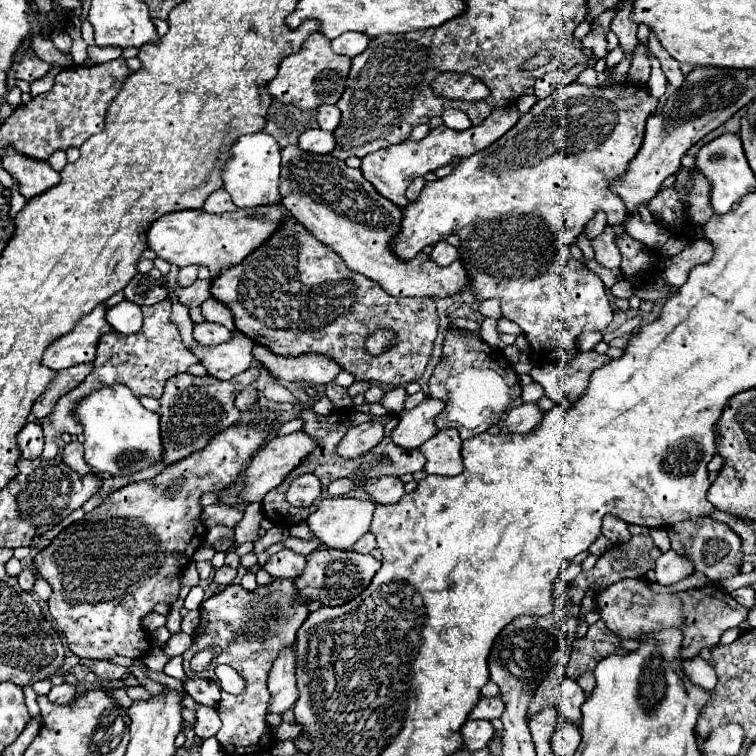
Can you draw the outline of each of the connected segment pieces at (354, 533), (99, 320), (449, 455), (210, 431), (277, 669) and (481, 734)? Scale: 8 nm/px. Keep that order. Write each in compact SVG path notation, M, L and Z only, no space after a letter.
M353 497L323 499L319 509L307 517L307 525L327 547L351 549L369 531L375 507L373 501Z
M99 303L89 317L83 317L77 323L73 331L69 331L61 339L57 339L53 345L49 345L43 357L43 365L59 371L79 363L93 361L99 339L105 333L113 331L113 327L107 325L105 313L107 313L107 305Z
M457 429L437 431L425 445L419 447L425 455L425 471L435 475L459 475L463 471L461 461L461 437Z
M249 367L247 371L235 375L229 381L219 381L215 377L195 377L189 373L175 375L167 381L165 393L159 399L161 403L161 437L167 457L165 463L175 463L183 457L189 457L195 451L201 451L217 433L225 431L227 427L239 423L241 411L233 405L237 393L249 387L259 377L259 369Z
M287 649L275 659L275 665L269 675L269 709L271 713L285 713L297 701L297 687L295 687L295 649Z
M469 719L463 727L461 727L461 735L463 735L463 743L469 751L479 751L483 749L491 737L493 737L495 729L489 721L485 719Z

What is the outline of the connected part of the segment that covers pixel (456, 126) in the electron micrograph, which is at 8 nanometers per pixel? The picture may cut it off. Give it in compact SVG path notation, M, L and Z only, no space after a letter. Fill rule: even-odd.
M447 109L443 115L443 125L447 125L449 129L453 131L463 131L463 129L469 129L471 127L471 121L469 117L463 113L463 111L455 111L455 109Z

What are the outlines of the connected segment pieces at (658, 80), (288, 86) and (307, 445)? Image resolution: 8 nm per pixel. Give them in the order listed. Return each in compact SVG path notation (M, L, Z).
M651 57L651 69L653 71L651 71L651 77L647 81L647 89L649 89L651 97L659 99L667 89L667 79L665 79L665 75L663 75L663 71L659 67L659 61L655 57Z
M317 31L307 37L307 41L301 45L297 53L281 61L277 77L265 85L265 91L271 97L279 99L281 103L293 103L299 109L317 109L321 105L335 105L345 91L349 69L351 59L333 53L329 39L321 31Z
M297 431L297 433L291 433L291 435L285 435L285 437L275 437L271 439L265 447L261 447L247 471L245 471L245 483L243 483L243 491L239 493L239 499L247 501L247 503L253 503L253 501L261 501L271 489L279 487L281 481L301 463L303 457L307 457L307 453L315 447L315 441L311 441L311 437L307 437L303 431Z

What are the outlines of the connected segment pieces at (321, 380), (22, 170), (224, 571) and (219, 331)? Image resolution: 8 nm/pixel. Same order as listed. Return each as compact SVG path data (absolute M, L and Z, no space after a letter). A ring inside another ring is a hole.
M257 345L255 359L263 363L275 377L285 381L307 381L325 385L335 379L341 367L323 355L299 355L299 357L279 357L267 347Z
M7 145L1 153L1 165L19 181L19 193L27 199L51 189L61 181L59 173L51 169L47 161L39 161L21 155L17 149Z
M223 565L221 569L217 569L217 571L215 571L213 581L217 581L217 583L219 583L219 585L223 585L223 587L227 587L227 585L231 585L231 583L233 583L235 575L237 575L237 571L235 571L235 569L231 569L231 567Z
M199 323L193 329L193 337L201 343L201 345L219 345L223 341L227 341L231 337L231 331L227 331L223 325L219 323Z

